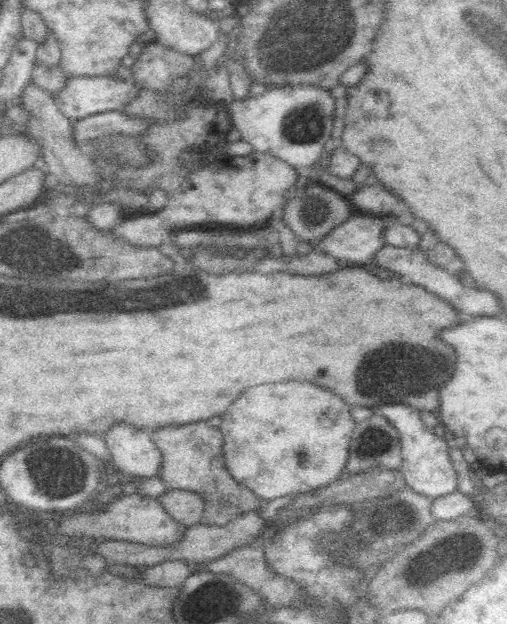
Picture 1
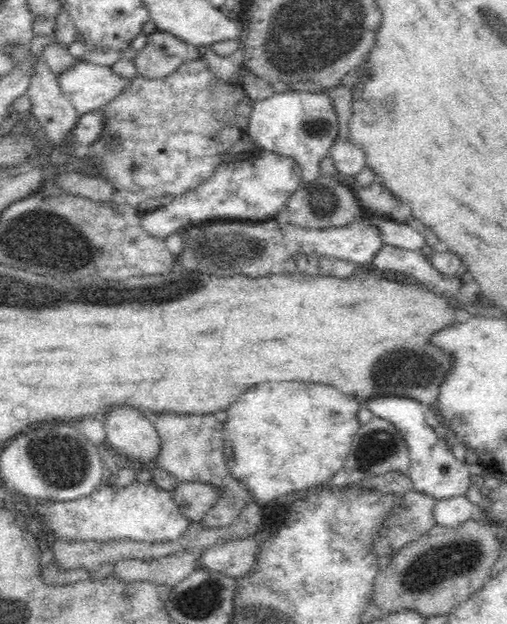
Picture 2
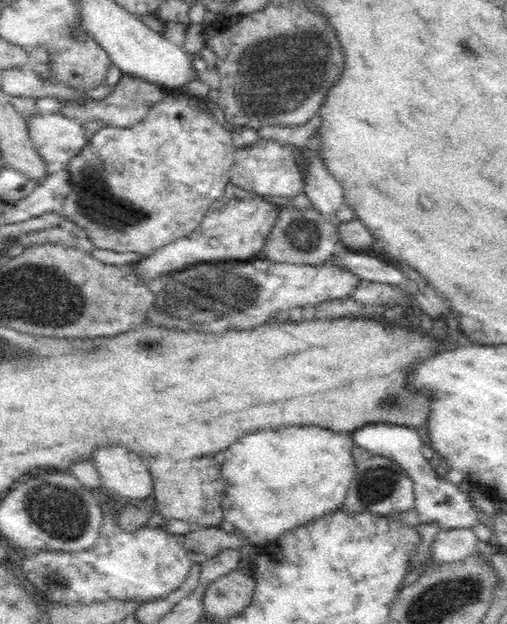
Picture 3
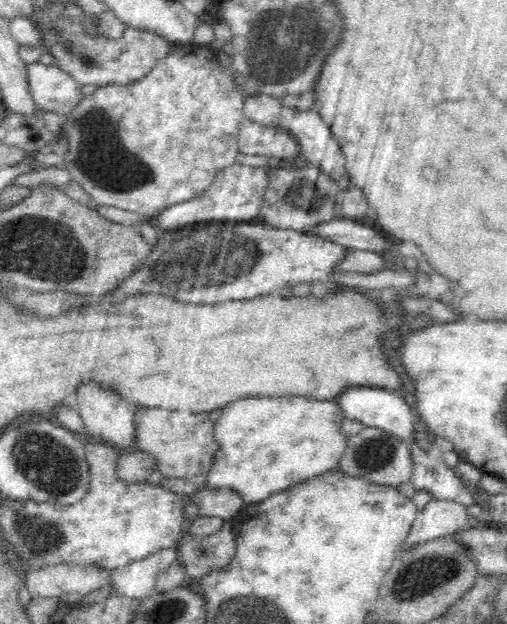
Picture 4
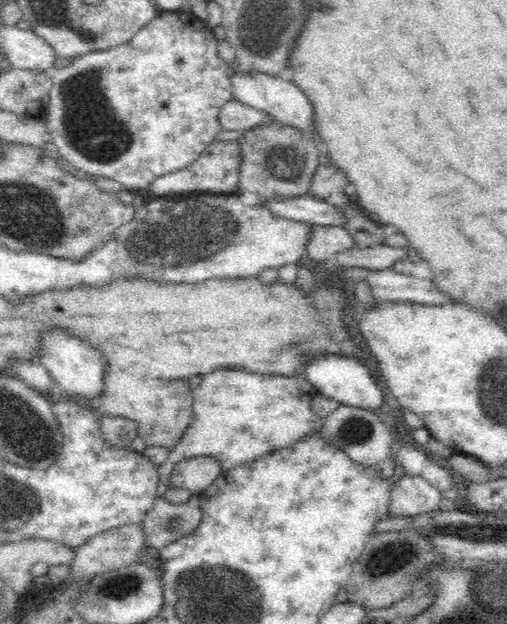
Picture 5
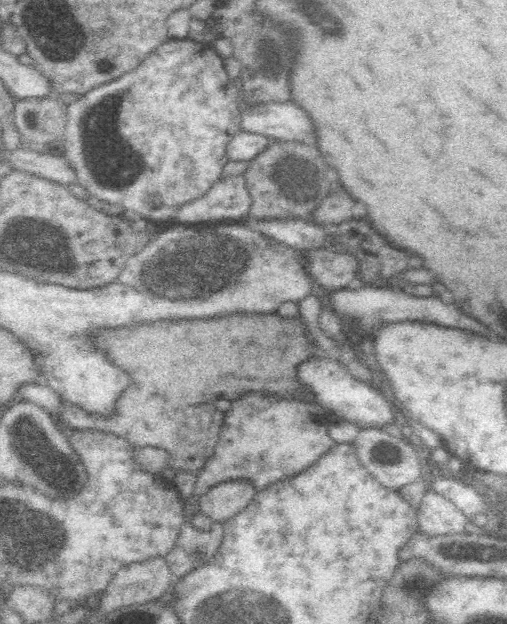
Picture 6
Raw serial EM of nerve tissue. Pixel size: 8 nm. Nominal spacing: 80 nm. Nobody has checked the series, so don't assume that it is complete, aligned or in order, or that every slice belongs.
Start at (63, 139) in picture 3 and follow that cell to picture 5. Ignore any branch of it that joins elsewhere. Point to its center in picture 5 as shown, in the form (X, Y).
(27, 50)

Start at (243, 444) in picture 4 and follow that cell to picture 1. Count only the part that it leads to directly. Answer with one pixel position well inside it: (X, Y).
(282, 439)

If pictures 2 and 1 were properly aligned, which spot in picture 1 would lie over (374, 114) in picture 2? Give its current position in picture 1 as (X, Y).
(361, 116)

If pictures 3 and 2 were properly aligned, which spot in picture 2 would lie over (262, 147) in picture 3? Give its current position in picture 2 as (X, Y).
(283, 107)

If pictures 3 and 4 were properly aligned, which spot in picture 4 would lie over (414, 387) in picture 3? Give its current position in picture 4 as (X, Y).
(411, 357)

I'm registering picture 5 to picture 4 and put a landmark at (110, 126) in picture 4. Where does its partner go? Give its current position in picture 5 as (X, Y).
(96, 94)

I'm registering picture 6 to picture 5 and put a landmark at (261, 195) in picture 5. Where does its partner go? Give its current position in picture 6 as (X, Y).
(278, 221)

